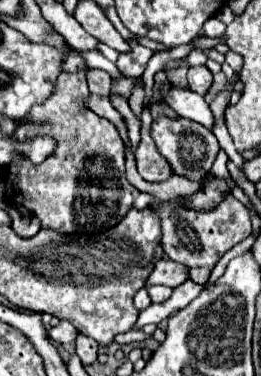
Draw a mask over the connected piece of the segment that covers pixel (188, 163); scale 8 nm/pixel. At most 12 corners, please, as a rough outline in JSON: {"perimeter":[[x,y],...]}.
{"perimeter":[[160,116],[150,134],[176,174],[208,176],[220,150],[212,130]]}

